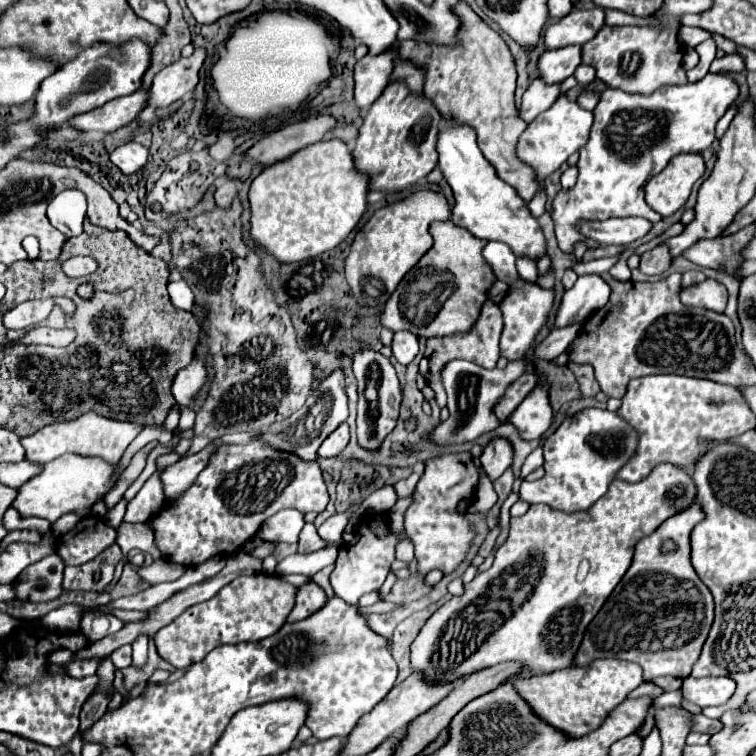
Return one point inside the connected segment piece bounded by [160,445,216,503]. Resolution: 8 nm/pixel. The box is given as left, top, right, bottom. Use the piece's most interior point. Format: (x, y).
(176, 478)

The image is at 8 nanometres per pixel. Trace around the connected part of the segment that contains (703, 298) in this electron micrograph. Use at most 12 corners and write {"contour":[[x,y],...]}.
{"contour":[[714,279],[680,293],[684,305],[724,311],[726,287]]}

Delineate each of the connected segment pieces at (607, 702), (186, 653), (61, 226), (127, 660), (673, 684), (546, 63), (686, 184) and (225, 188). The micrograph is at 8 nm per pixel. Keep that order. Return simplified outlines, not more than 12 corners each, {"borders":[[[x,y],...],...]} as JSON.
{"borders":[[[620,659],[520,677],[514,687],[570,737],[602,725],[642,683]],[[240,575],[154,635],[186,669],[214,647],[280,631],[296,587]],[[58,193],[48,205],[50,223],[66,239],[82,233],[86,195]],[[124,645],[110,658],[117,669],[131,665],[132,646]],[[659,677],[647,682],[660,686],[665,692],[677,690],[682,679]],[[580,45],[546,51],[538,61],[546,83],[564,81],[582,63]],[[698,153],[676,155],[646,185],[646,203],[668,217],[704,175]],[[228,179],[214,193],[216,207],[228,209],[236,197],[236,179]]]}

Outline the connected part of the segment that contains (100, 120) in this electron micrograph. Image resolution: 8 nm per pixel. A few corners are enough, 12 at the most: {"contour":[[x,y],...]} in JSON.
{"contour":[[148,91],[112,99],[72,119],[80,131],[112,133],[136,121]]}

